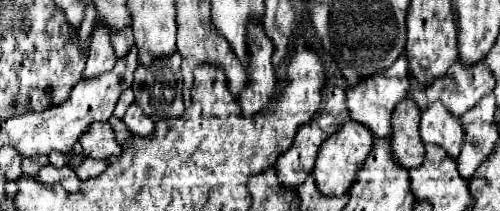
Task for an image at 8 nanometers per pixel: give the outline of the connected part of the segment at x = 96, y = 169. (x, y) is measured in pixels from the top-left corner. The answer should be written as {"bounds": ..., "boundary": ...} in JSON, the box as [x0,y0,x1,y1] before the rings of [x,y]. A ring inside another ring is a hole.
{"bounds":[74,157,106,181],"boundary":[[[86,157],[84,163],[74,169],[74,173],[76,173],[82,181],[86,181],[86,179],[90,179],[90,177],[94,177],[94,175],[100,175],[104,169],[106,169],[106,161],[98,161],[98,159],[88,159],[88,157]]]}

